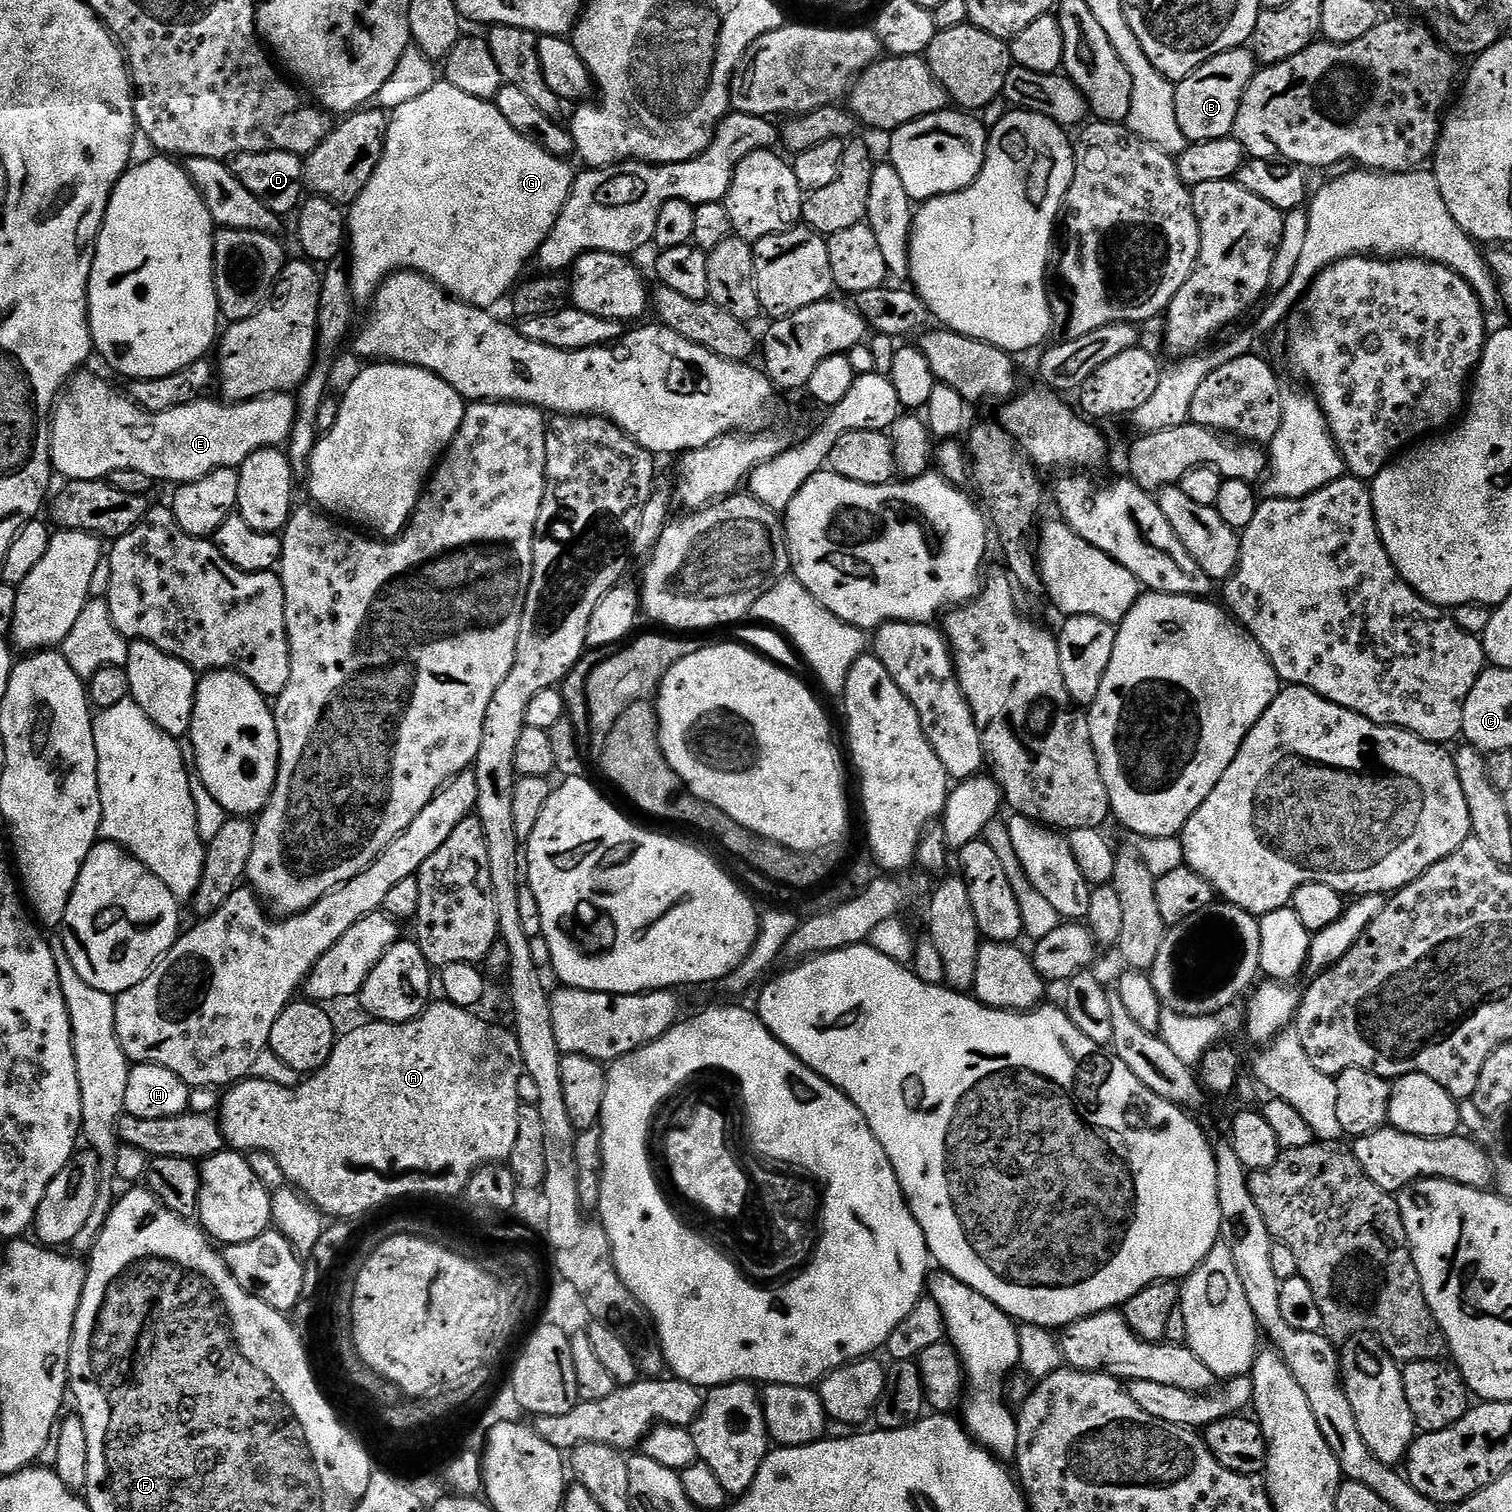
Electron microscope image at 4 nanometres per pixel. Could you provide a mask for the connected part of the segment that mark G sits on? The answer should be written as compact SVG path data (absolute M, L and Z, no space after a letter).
M410 46L404 51L402 58L398 58L398 66L394 66L394 74L390 74L390 78L386 78L386 86L382 86L382 90L378 90L376 95L375 103L381 109L396 109L390 112L382 162L378 162L378 170L374 170L374 178L370 178L370 182L366 182L366 190L362 190L362 194L358 194L358 198L350 205L350 211L346 216L346 236L350 241L350 252L352 248L350 279L353 301L371 301L376 295L376 289L392 273L407 270L428 276L445 292L455 296L457 300L473 304L476 308L491 309L493 307L491 304L498 303L504 295L505 299L517 287L518 281L525 275L523 272L524 267L528 264L528 259L531 256L533 259L539 253L542 242L546 242L550 230L554 230L554 222L558 222L558 214L562 214L562 206L566 206L568 201L574 179L574 171L572 172L571 163L568 160L559 160L554 154L546 154L546 150L542 150L542 146L534 146L534 142L530 142L530 138L522 138L522 134L518 134L518 130L514 130L514 126L510 126L510 122L506 122L506 118L502 118L502 114L498 114L493 101L470 98L470 94L447 86L432 88L436 84L436 76L438 80L437 65L429 60L426 54L422 54L420 48Z

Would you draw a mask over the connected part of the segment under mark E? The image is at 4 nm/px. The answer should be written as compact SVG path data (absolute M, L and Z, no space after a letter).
M81 370L67 381L52 409L50 423L50 454L57 473L69 480L102 480L111 478L118 470L138 470L153 482L165 480L171 486L189 484L219 468L239 469L250 454L260 448L274 448L288 439L296 417L296 402L289 393L275 392L272 396L259 396L253 400L221 402L205 398L193 404L178 406L174 410L148 412L133 402L131 395L119 392L100 376Z

